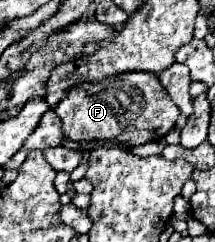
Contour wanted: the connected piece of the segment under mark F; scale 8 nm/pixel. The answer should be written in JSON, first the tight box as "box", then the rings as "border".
{"box":[52,72,180,148],"border":[[[122,72],[100,82],[80,82],[52,110],[62,120],[62,132],[74,142],[118,140],[128,148],[164,138],[180,114],[154,72]]]}

